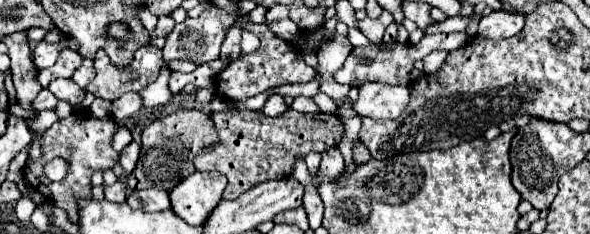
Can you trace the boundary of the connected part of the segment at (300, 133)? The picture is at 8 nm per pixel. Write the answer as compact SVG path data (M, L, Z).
M229 109L211 113L211 119L219 131L219 145L203 149L195 159L195 167L227 175L229 183L223 191L223 199L237 199L243 191L261 181L289 177L299 157L311 151L323 153L339 147L345 137L345 125L337 115L329 113L299 113L287 109L279 117L267 117L261 111Z

